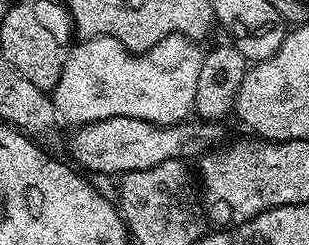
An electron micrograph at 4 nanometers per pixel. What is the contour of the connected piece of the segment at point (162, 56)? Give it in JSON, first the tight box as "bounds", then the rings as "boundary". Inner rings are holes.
{"bounds":[53,33,204,127],"boundary":[[[180,33],[169,35],[165,39],[161,39],[161,43],[157,43],[149,51],[144,53],[131,53],[117,39],[112,37],[88,37],[80,40],[78,43],[72,44],[70,51],[65,59],[65,67],[61,71],[61,79],[57,83],[57,87],[53,91],[53,100],[55,103],[55,112],[60,118],[63,117],[67,121],[72,121],[72,126],[78,127],[88,125],[90,121],[100,121],[101,119],[109,119],[110,117],[128,117],[129,119],[145,119],[154,125],[177,125],[186,122],[192,116],[195,108],[195,95],[197,93],[197,79],[201,75],[201,63],[203,62],[204,50],[195,46],[196,42],[189,37],[182,37]]]}

